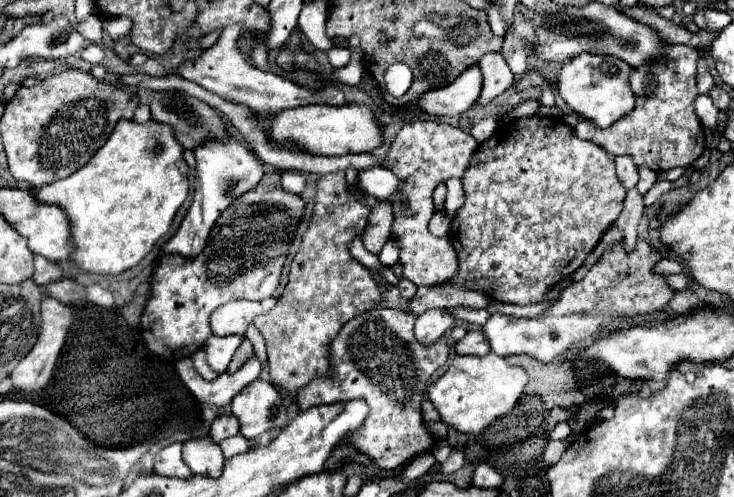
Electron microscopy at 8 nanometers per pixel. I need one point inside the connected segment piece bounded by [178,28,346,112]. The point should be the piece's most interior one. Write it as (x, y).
(221, 69)

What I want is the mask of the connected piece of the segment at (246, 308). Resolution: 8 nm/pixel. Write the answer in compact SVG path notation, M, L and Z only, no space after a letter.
M274 298L250 302L250 300L234 300L228 302L210 316L210 326L216 336L244 336L252 320L260 314L268 314L274 308Z

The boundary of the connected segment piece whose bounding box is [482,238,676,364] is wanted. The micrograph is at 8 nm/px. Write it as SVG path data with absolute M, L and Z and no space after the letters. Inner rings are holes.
M638 238L632 252L626 250L624 240L610 244L602 258L590 268L586 278L564 288L544 314L536 318L492 314L490 320L482 326L492 352L498 356L528 354L542 364L550 364L560 360L566 350L592 338L614 320L662 312L676 294L676 290L668 286L666 274L654 272L656 264L664 258L668 258L666 252L654 250L644 238Z

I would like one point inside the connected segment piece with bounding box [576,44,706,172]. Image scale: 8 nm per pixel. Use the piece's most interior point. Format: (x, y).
(663, 132)

